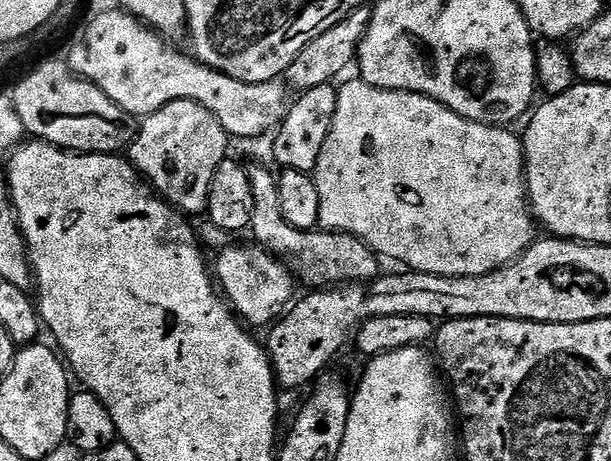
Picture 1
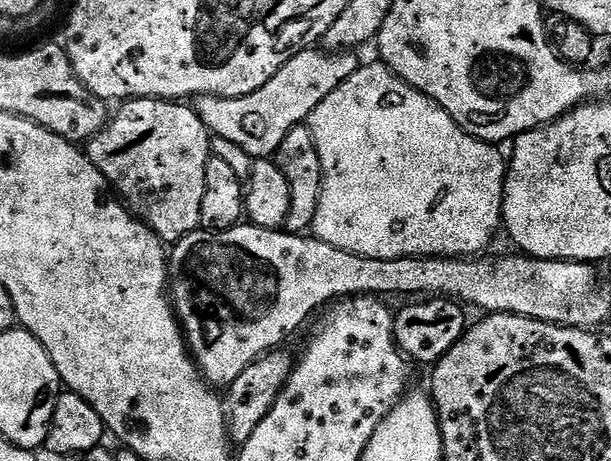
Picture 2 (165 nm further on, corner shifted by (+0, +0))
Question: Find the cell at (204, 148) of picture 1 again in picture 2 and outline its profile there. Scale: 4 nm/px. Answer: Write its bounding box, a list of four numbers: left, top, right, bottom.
[87,98,213,246]

